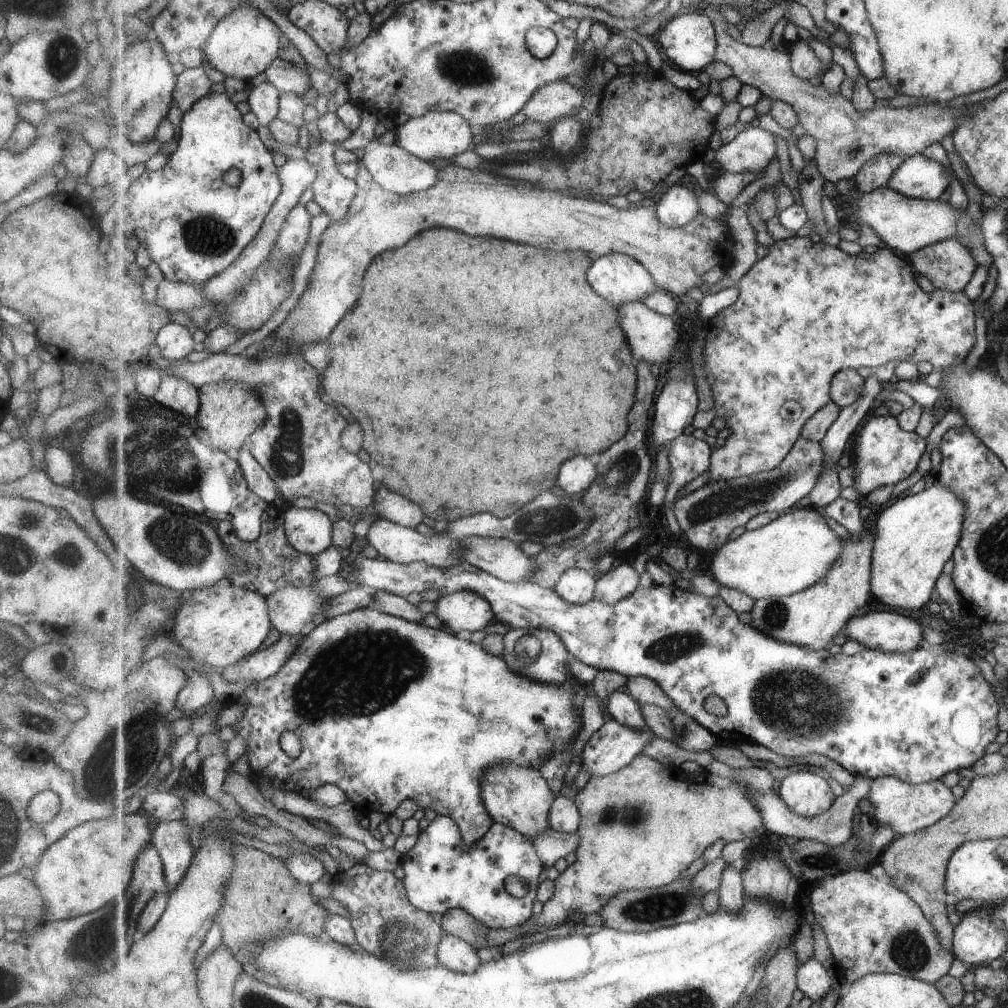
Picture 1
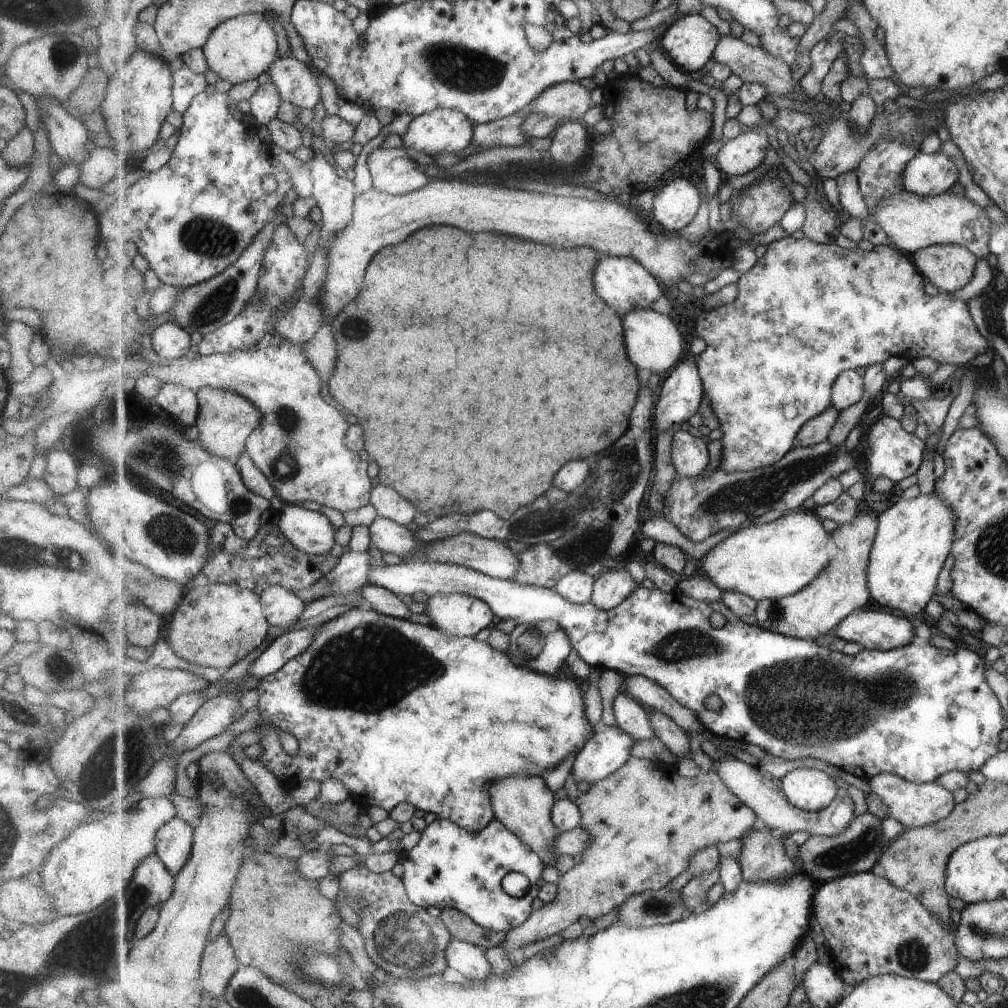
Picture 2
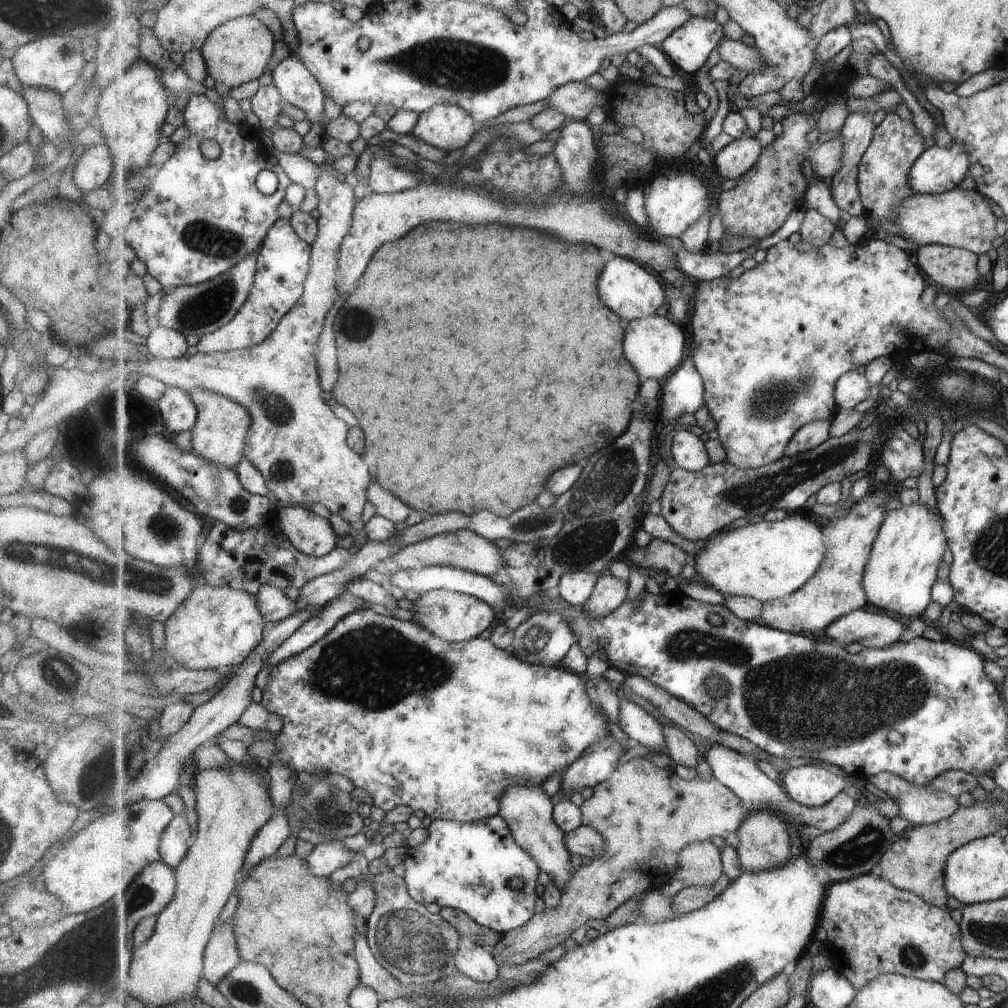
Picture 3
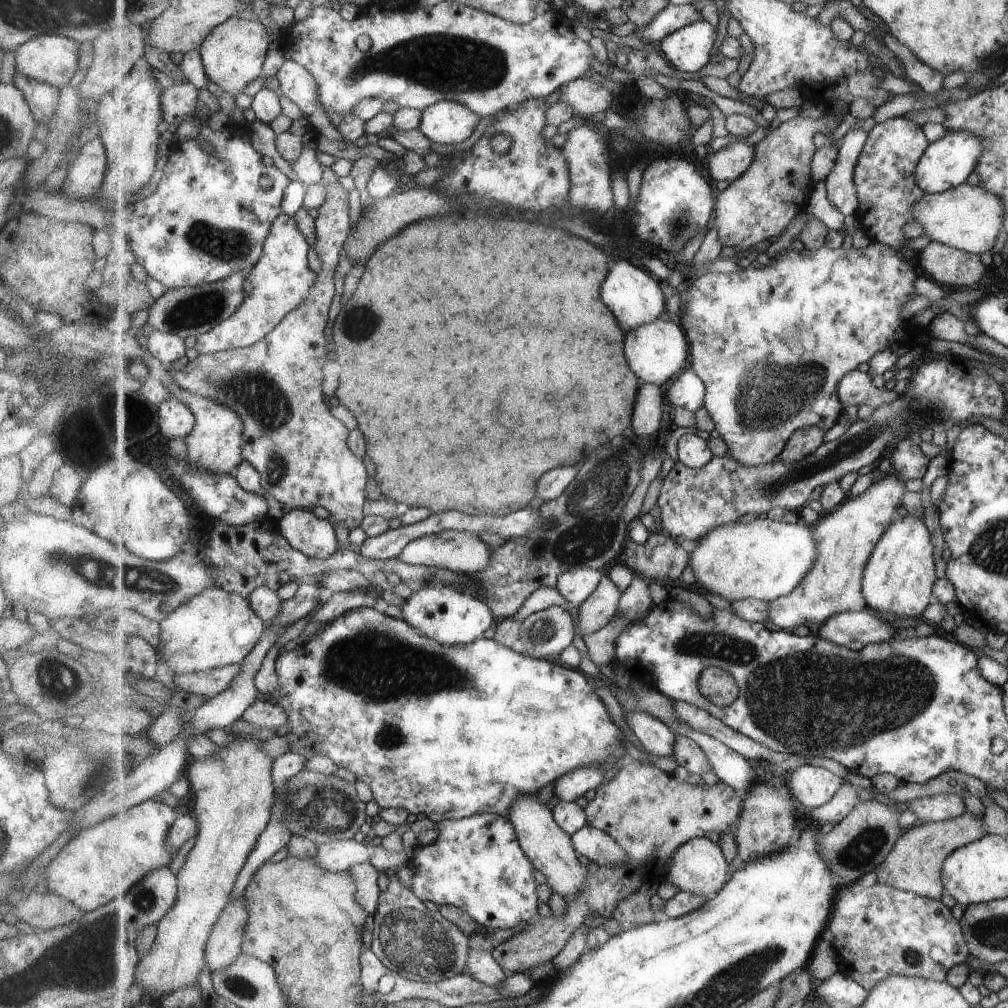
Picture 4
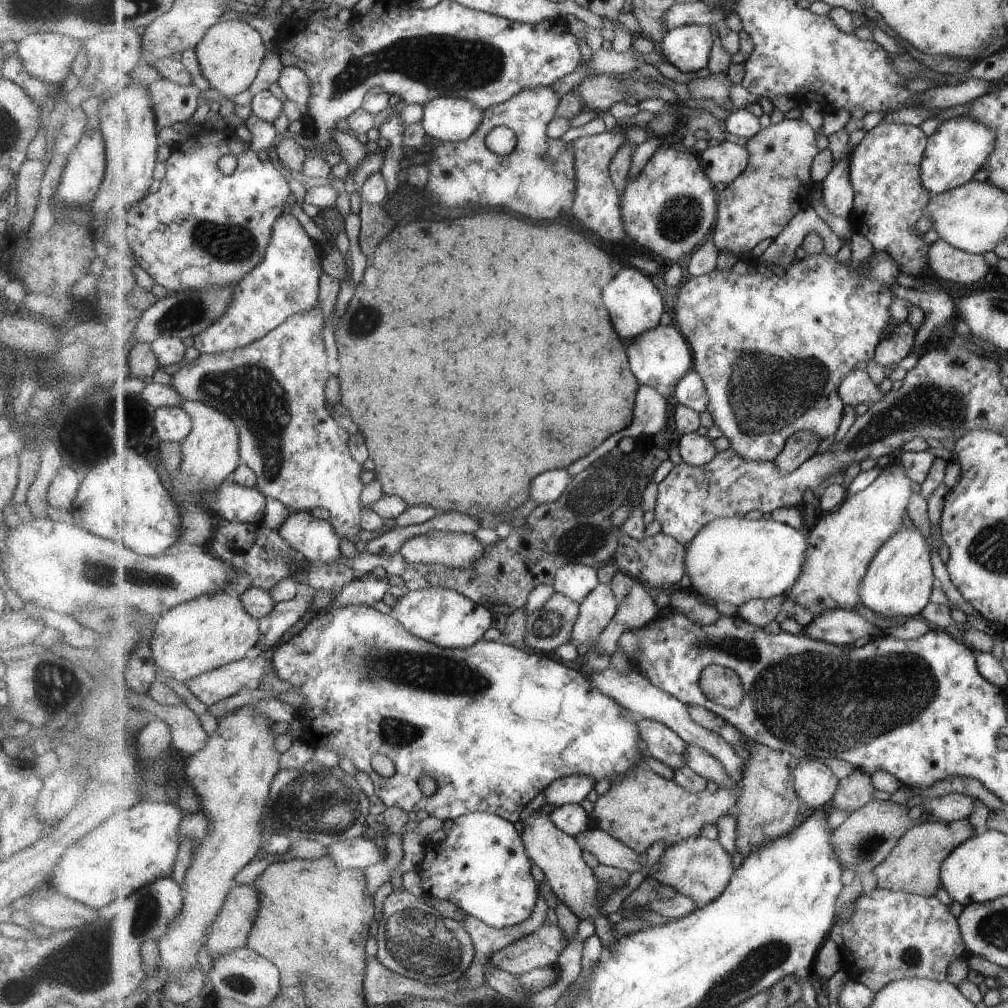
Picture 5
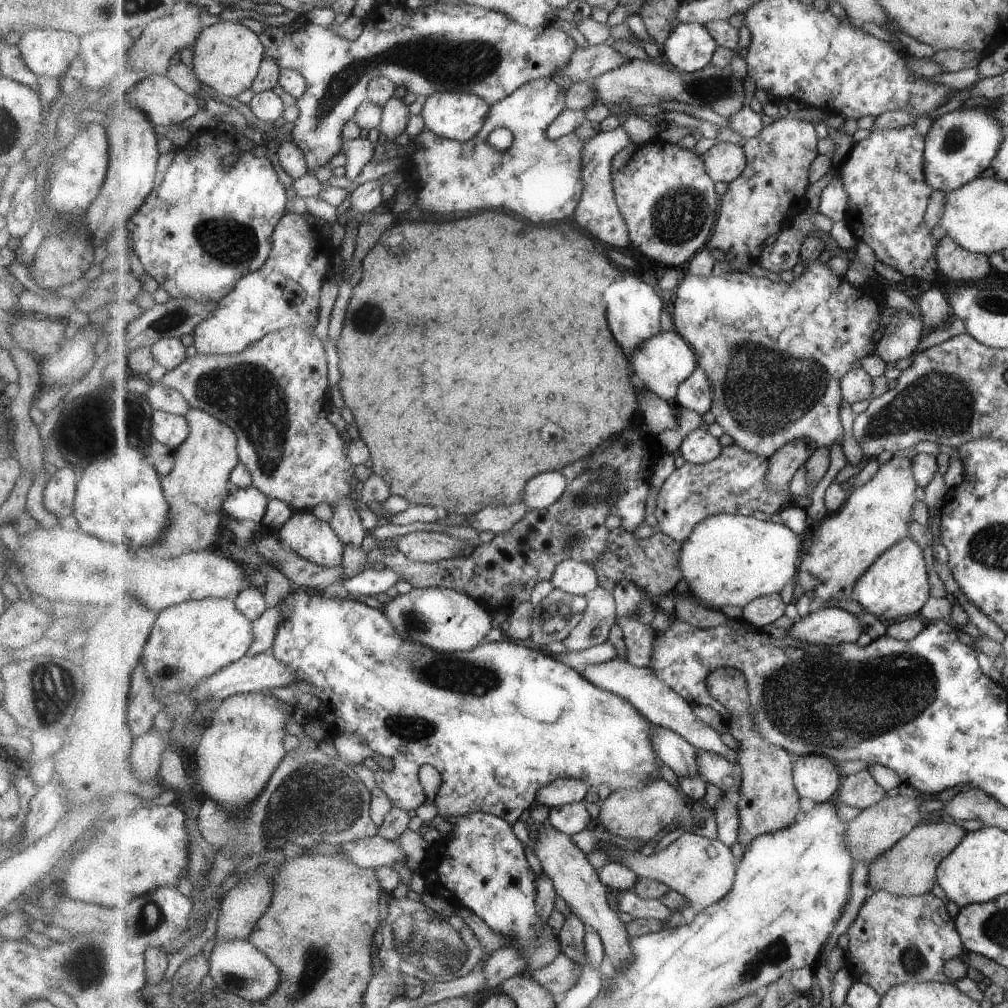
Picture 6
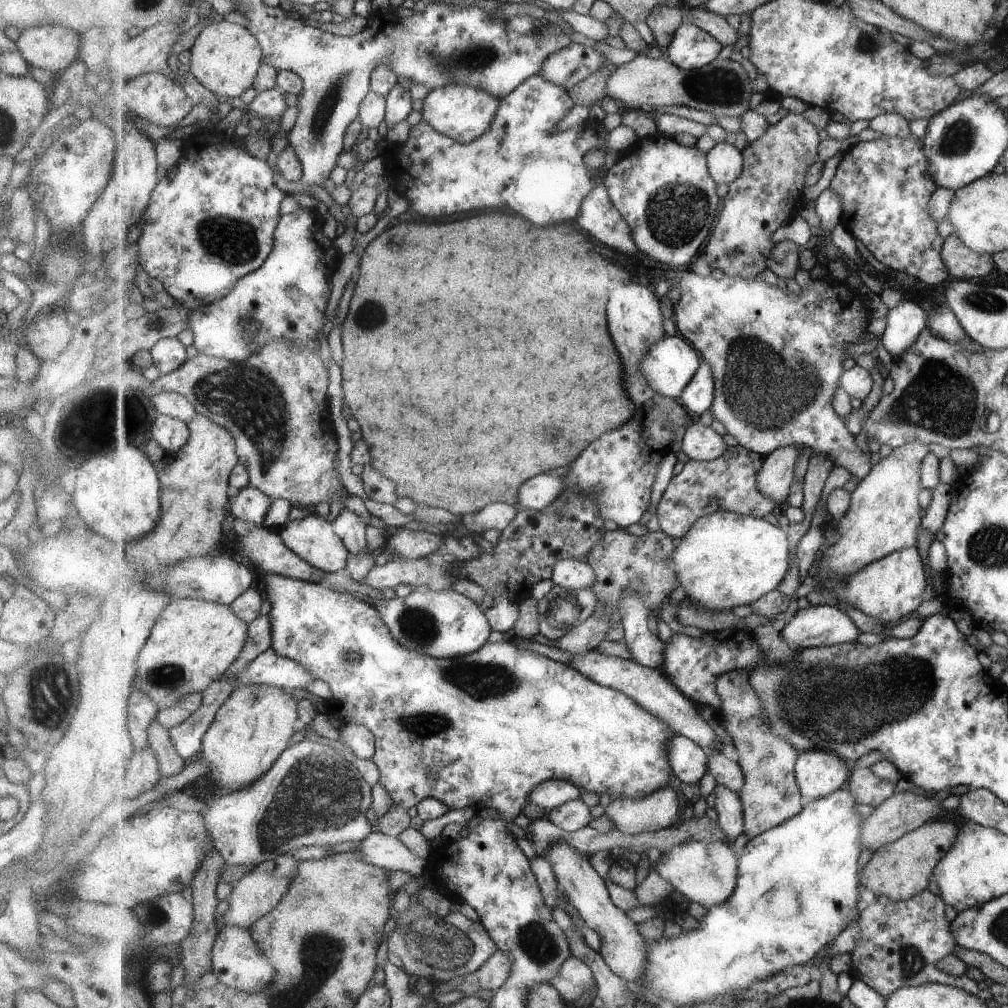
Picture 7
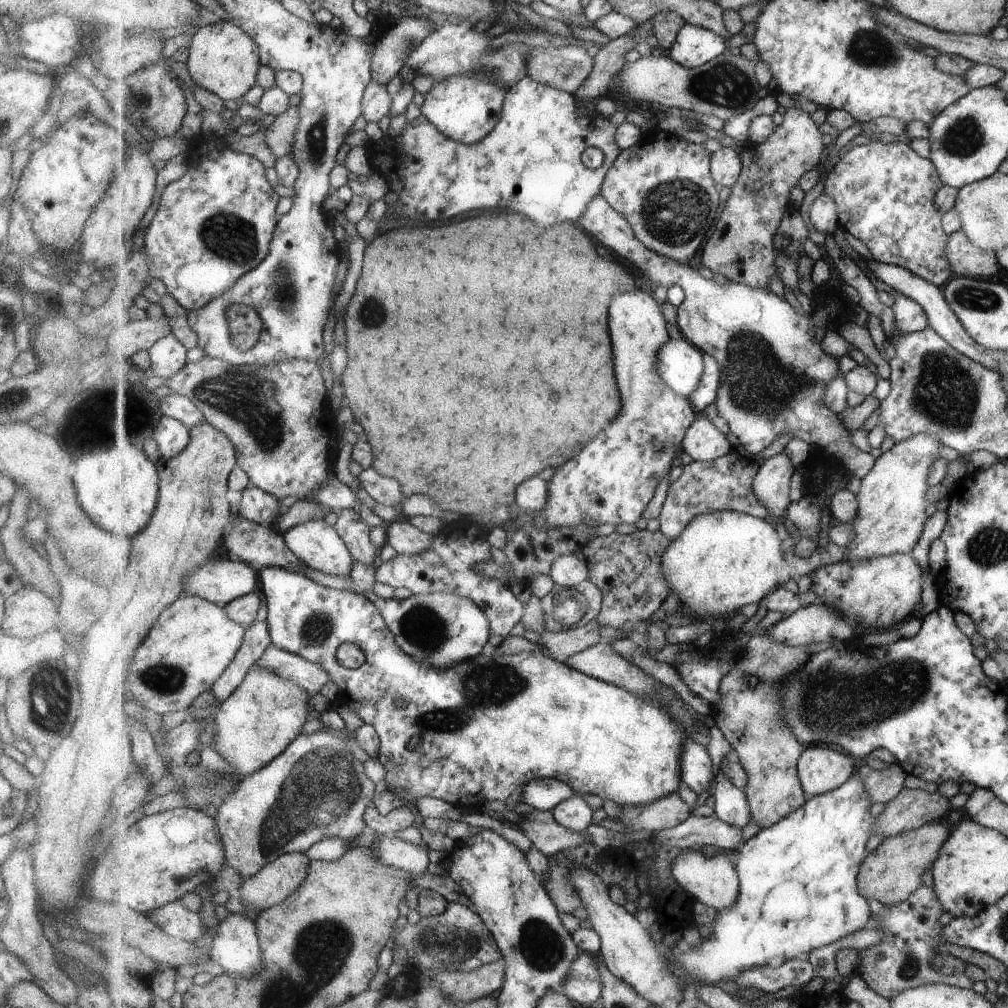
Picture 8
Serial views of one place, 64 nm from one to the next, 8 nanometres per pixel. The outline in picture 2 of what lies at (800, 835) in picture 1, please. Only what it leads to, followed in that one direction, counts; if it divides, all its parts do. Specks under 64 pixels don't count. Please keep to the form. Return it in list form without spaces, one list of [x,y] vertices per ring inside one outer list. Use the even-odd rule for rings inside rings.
[[[738,752],[733,755],[726,754],[723,760],[715,760],[715,772],[719,778],[727,783],[729,790],[732,790],[740,799],[756,810],[760,818],[760,824],[769,826],[779,834],[789,836],[793,832],[809,832],[815,836],[839,836],[849,828],[855,818],[855,802],[850,797],[835,797],[835,800],[825,807],[825,810],[809,811],[795,806],[780,786],[780,780],[771,778],[767,780],[765,773],[756,766],[755,762],[745,758]]]

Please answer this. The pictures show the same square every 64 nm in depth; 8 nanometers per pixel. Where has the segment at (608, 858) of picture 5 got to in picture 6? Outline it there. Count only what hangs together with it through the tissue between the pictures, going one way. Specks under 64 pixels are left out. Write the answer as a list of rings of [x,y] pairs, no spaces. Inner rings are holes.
[[[685,831],[659,853],[649,856],[644,856],[639,850],[629,852],[623,848],[607,848],[606,851],[613,856],[613,862],[631,866],[639,877],[665,882],[669,888],[686,897],[689,903],[698,909],[717,904],[733,890],[739,861],[729,846],[718,838],[709,839],[691,831]]]

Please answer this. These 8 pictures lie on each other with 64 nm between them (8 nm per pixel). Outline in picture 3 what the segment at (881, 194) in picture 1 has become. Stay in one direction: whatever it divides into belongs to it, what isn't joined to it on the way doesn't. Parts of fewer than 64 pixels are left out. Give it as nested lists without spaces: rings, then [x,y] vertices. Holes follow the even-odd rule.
[[[959,187],[941,193],[941,194],[921,194],[921,193],[917,193],[915,194],[915,196],[913,196],[913,198],[909,198],[909,200],[907,202],[905,202],[905,204],[903,206],[901,206],[901,208],[899,210],[897,210],[897,218],[895,218],[895,225],[891,225],[890,227],[892,227],[893,232],[895,232],[896,234],[899,234],[900,236],[902,236],[903,239],[907,240],[907,242],[911,242],[911,244],[913,244],[913,246],[918,246],[919,248],[922,246],[925,246],[927,244],[943,244],[943,245],[947,245],[950,247],[957,247],[957,248],[962,248],[965,250],[970,250],[971,252],[974,252],[975,254],[978,254],[979,256],[981,256],[981,254],[987,254],[987,252],[989,252],[989,250],[994,248],[994,245],[996,244],[996,240],[999,237],[997,235],[997,230],[995,230],[995,226],[997,226],[997,216],[995,216],[995,214],[993,213],[993,210],[991,210],[991,206],[989,206],[990,204],[987,204],[987,202],[985,202],[985,199],[989,198],[983,198],[984,195],[978,191],[976,188],[974,189],[961,189]]]

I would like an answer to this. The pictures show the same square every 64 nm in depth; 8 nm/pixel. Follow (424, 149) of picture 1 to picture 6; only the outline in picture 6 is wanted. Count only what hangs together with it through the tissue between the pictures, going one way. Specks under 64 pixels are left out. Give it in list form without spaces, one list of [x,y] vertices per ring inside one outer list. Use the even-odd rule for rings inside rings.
[[[445,90],[445,92],[436,92],[426,99],[421,116],[424,124],[429,126],[437,136],[467,142],[475,138],[481,129],[486,127],[485,122],[488,122],[492,108],[493,104],[485,102],[485,98],[477,94]]]

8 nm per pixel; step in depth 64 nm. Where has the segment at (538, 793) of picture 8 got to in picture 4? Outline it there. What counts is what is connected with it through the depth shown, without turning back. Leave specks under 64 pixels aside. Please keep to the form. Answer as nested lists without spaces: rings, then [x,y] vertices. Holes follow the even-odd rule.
[[[583,766],[556,780],[554,796],[563,802],[575,802],[583,798],[588,790],[599,788],[604,783],[605,768],[601,766]]]

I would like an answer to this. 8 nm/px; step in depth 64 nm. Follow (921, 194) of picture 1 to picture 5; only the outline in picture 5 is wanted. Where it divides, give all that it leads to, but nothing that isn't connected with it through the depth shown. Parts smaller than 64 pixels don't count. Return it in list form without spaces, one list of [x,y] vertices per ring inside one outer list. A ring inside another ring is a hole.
[[[966,115],[955,116],[945,120],[937,134],[928,136],[925,158],[921,163],[921,178],[924,186],[932,194],[944,193],[967,184],[989,162],[996,149],[997,130],[977,118]]]

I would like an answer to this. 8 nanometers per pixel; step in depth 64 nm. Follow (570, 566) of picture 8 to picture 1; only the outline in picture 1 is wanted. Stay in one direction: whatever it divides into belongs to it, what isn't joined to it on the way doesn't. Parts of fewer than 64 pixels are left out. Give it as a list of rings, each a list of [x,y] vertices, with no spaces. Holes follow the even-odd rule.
[[[572,568],[567,570],[555,586],[561,598],[575,605],[582,605],[595,599],[595,588],[599,576],[596,572]]]

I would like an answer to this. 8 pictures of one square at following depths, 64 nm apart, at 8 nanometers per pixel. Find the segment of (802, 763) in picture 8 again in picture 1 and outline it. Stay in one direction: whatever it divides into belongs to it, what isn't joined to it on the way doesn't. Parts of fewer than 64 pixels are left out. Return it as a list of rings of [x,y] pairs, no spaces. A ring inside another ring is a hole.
[[[814,770],[790,771],[777,791],[789,808],[803,818],[821,816],[836,800],[832,783]]]

